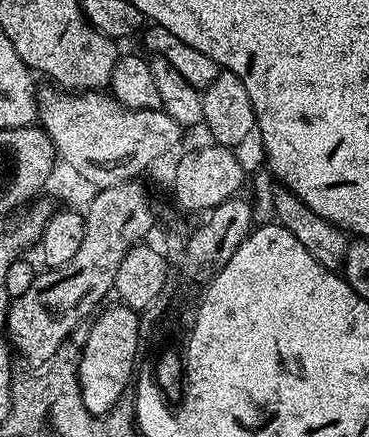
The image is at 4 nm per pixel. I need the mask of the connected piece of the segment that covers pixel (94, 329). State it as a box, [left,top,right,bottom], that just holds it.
[79,303,141,418]

